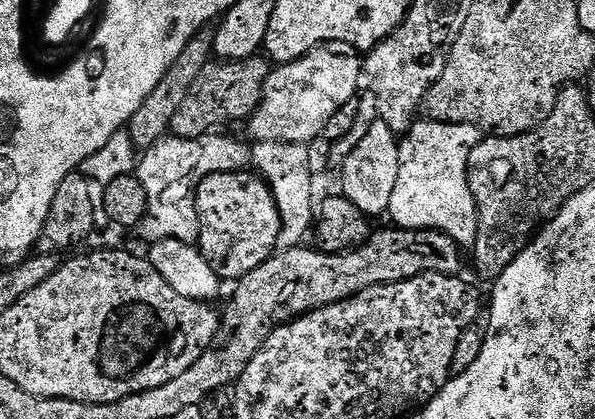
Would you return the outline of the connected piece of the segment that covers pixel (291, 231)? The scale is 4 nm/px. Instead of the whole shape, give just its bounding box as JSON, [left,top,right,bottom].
[251,141,315,249]

